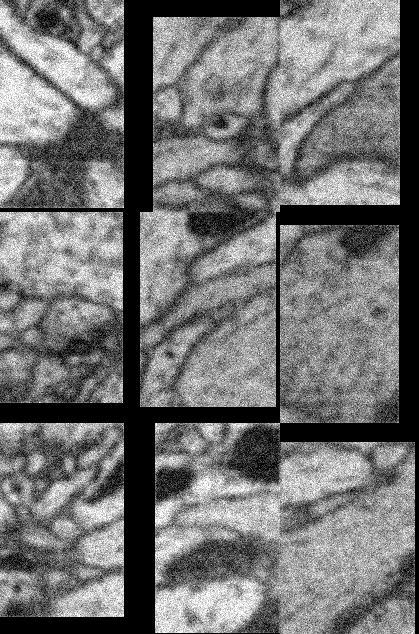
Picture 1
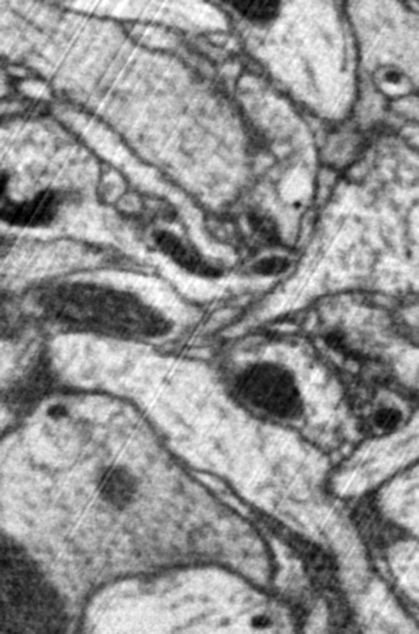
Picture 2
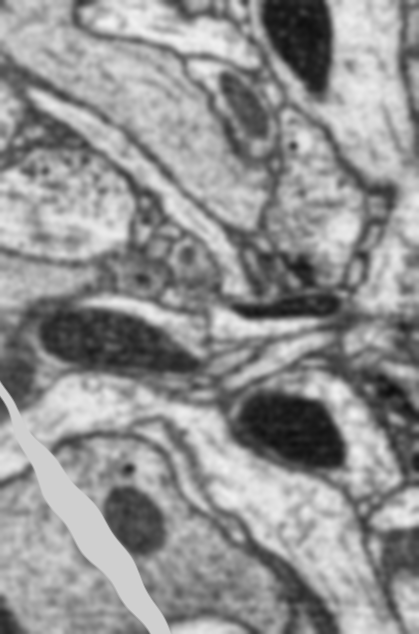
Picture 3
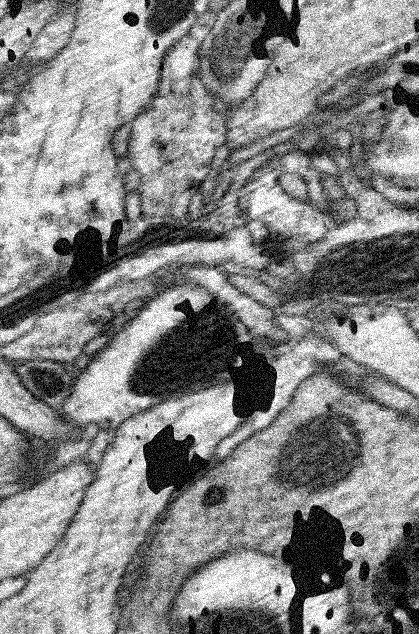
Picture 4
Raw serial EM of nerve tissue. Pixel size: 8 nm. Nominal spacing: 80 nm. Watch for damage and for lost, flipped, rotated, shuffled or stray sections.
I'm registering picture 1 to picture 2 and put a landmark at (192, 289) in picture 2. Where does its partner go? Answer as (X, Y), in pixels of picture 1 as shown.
(103, 517)

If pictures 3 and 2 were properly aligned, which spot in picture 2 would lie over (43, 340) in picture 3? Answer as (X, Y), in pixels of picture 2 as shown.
(21, 308)

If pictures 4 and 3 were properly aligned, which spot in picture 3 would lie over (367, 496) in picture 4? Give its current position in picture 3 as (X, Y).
(59, 584)

